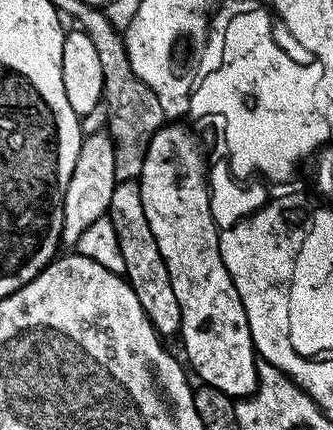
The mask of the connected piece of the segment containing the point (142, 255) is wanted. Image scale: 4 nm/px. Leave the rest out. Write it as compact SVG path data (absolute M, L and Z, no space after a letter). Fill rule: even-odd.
M137 181L118 183L117 188L112 192L108 217L112 220L112 228L116 228L120 256L124 256L124 268L126 269L124 277L136 292L136 300L140 300L148 320L159 335L177 335L182 328L180 304L176 300L176 292L172 292L172 280L160 256L160 248L152 236L148 216L144 216L144 200L140 196Z

